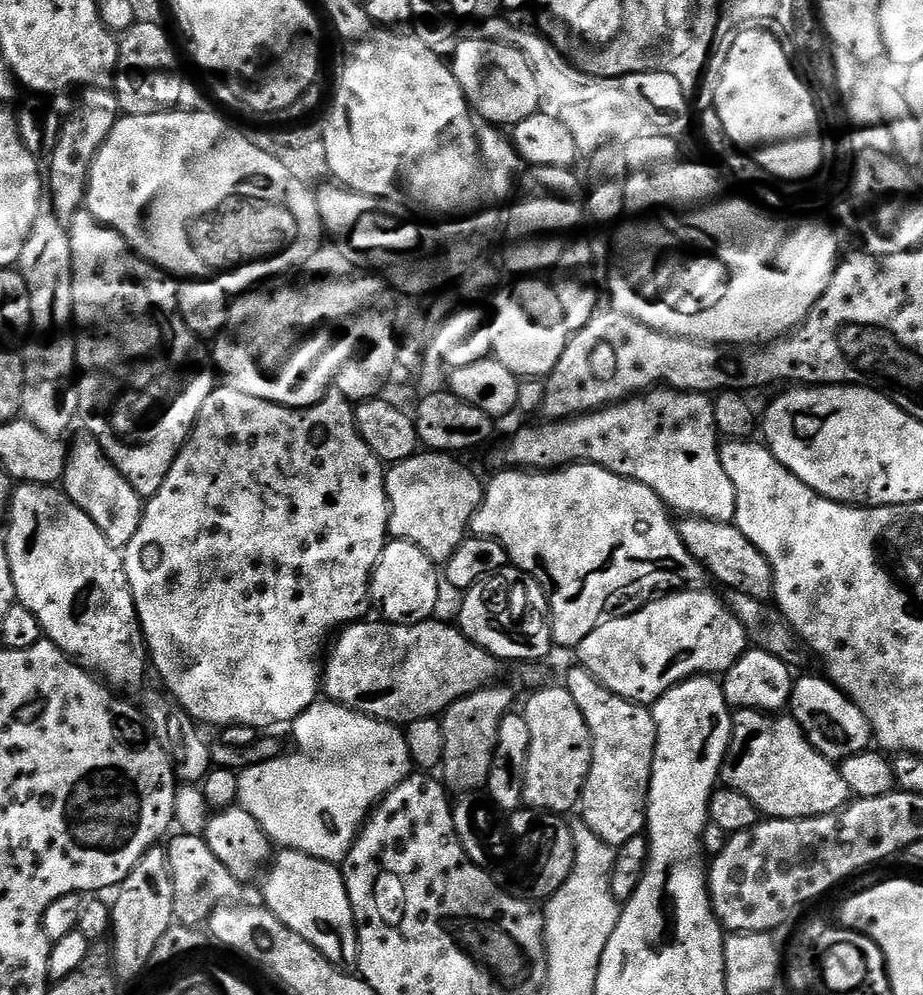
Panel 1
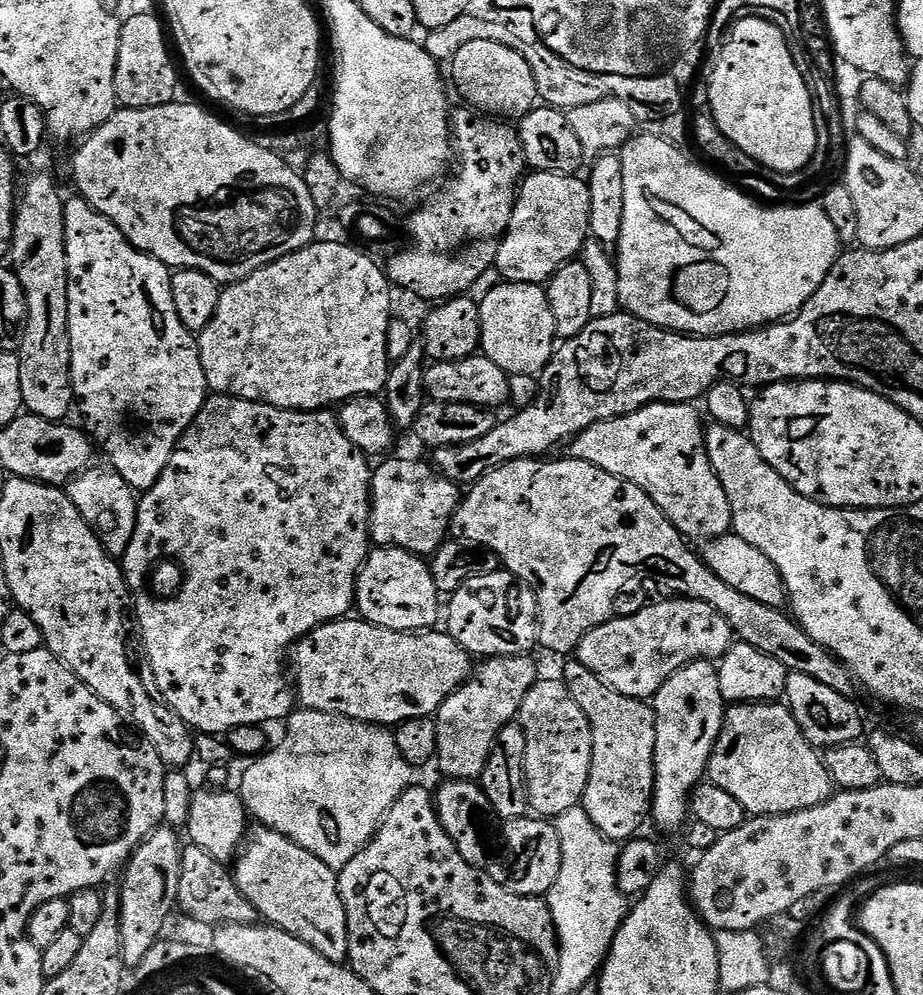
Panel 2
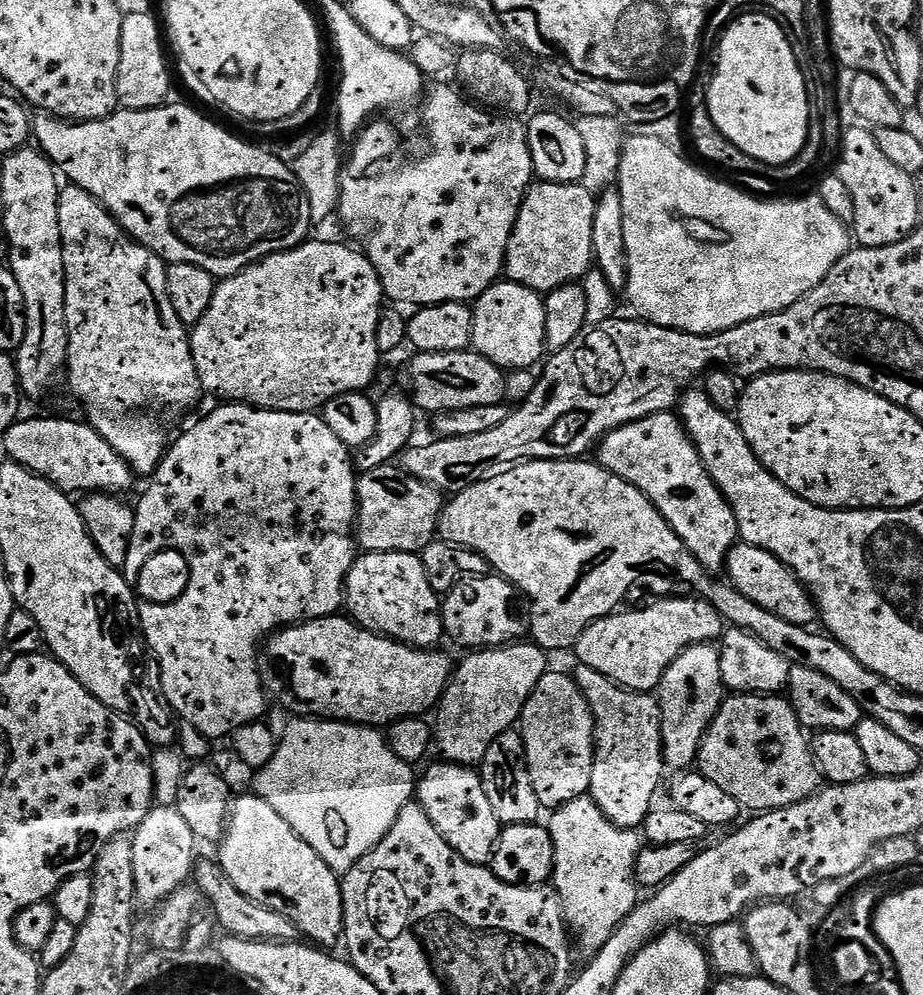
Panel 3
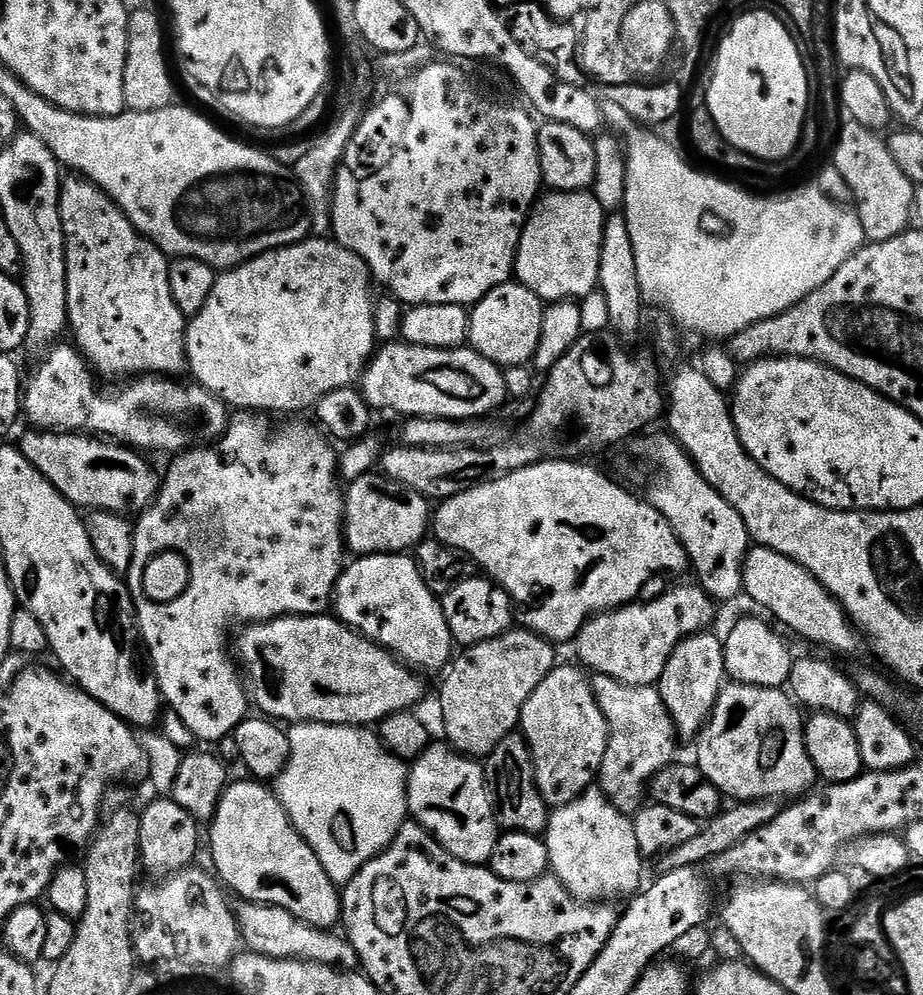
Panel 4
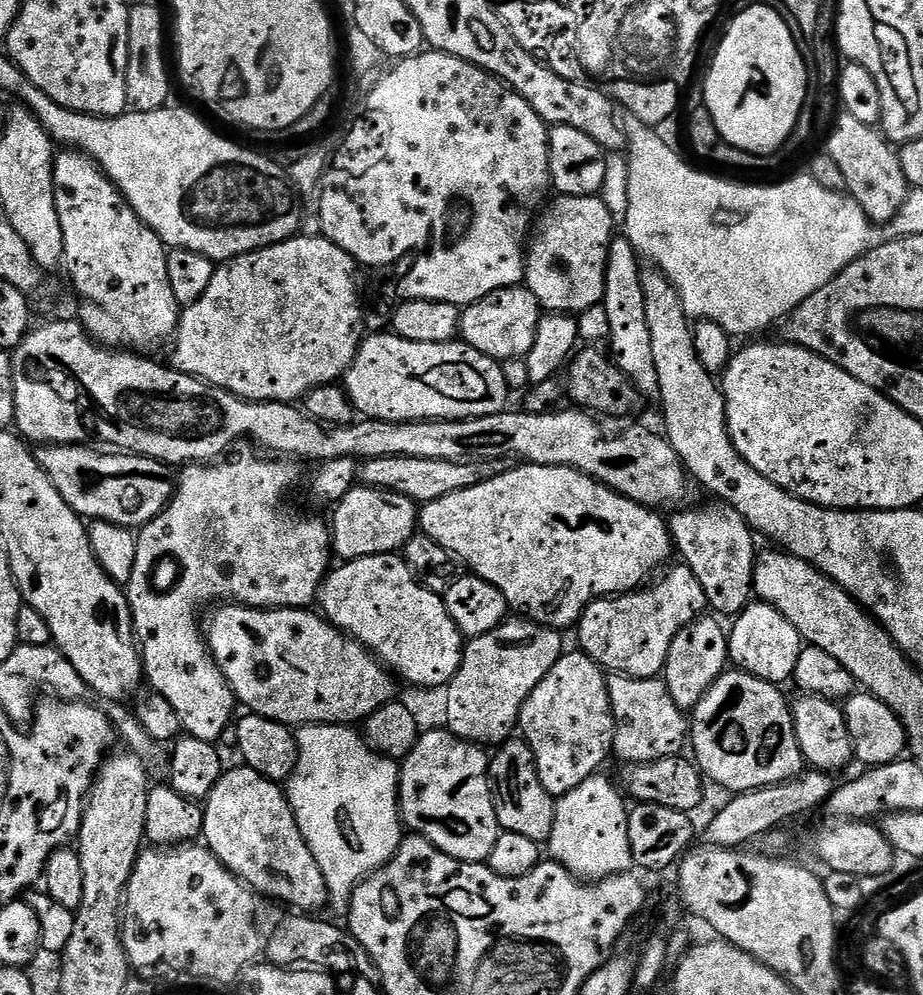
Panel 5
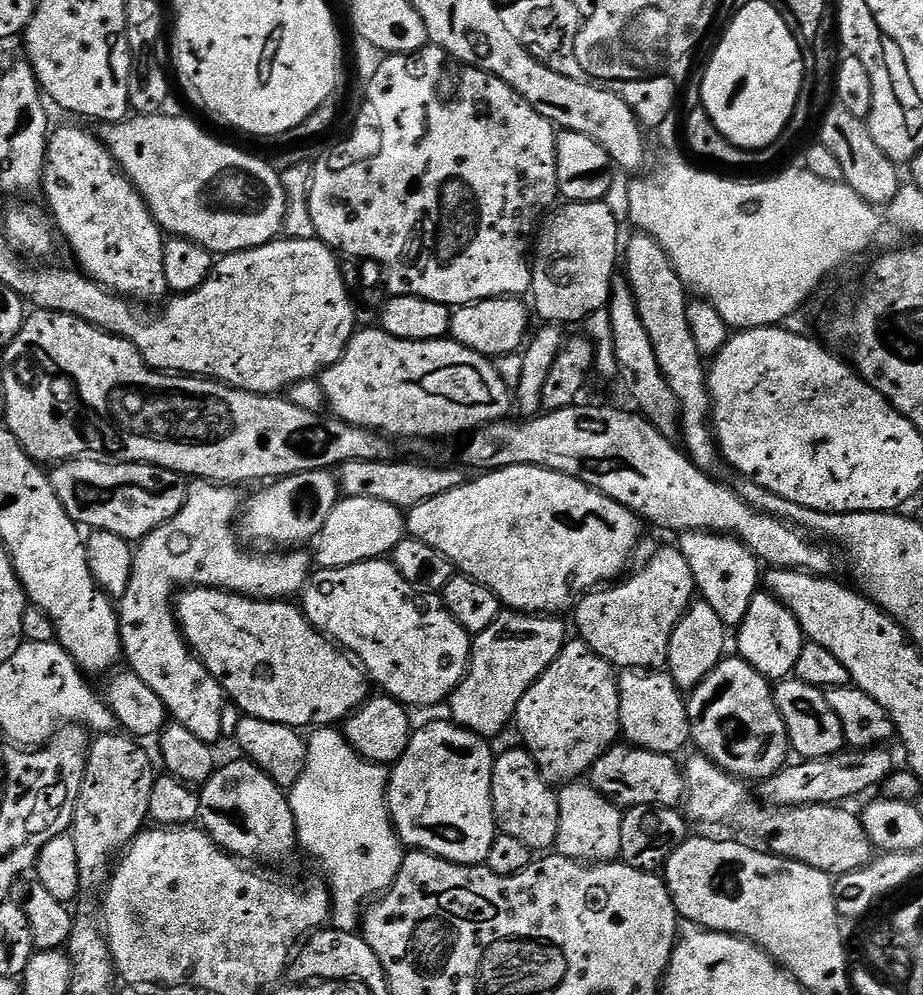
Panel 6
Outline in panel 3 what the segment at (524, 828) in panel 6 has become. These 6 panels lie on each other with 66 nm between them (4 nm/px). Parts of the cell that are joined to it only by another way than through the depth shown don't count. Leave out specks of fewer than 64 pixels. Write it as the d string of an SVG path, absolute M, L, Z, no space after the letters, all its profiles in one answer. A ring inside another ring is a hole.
M519 731L498 734L498 738L494 738L490 745L490 750L486 750L486 758L478 766L478 771L482 786L486 790L486 798L490 798L490 806L500 819L501 825L534 824L541 819L542 809L538 794L534 794L534 782L530 782L524 740Z

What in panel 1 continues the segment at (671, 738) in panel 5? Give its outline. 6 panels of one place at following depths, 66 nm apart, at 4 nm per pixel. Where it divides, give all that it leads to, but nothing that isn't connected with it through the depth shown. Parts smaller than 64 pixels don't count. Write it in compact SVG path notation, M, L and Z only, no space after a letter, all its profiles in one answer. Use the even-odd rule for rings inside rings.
M579 666L569 670L562 684L570 698L574 698L578 710L582 710L582 718L586 718L592 735L592 765L580 795L579 819L615 850L630 842L630 838L641 835L646 828L648 787L656 749L652 709L606 690L594 674Z

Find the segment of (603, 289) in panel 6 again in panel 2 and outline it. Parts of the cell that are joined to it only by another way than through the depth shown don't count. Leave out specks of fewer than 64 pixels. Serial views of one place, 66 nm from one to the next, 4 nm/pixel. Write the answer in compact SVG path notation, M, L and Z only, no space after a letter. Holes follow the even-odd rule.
M529 171L520 182L508 233L500 243L495 271L509 284L547 285L559 268L577 259L590 233L590 190L587 179L563 172Z

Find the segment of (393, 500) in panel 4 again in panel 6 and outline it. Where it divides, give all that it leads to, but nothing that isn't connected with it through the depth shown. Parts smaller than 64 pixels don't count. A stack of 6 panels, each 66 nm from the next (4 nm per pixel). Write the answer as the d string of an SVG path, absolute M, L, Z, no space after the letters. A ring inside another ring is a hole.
M340 498L326 526L314 541L314 560L320 568L341 568L354 566L364 560L379 560L387 557L406 538L406 516L390 502L380 502L378 498Z

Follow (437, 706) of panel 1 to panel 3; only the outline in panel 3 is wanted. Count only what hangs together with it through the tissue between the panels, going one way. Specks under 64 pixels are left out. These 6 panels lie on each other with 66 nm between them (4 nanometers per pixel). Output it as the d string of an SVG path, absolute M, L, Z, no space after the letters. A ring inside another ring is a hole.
M337 614L275 633L262 652L262 683L267 695L296 712L292 714L390 726L407 716L423 717L439 705L451 681L454 660L436 651L440 650L413 648L391 636L380 636Z

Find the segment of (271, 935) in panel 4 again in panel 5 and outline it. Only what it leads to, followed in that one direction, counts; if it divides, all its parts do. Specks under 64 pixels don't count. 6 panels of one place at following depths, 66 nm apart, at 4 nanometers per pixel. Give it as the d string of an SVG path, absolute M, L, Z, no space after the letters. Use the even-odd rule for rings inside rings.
M288 914L276 924L276 929L266 940L267 963L278 968L303 966L308 970L319 970L337 978L352 975L352 978L368 978L373 975L372 960L366 950L353 938L347 927L331 924L328 920L316 920L312 914Z

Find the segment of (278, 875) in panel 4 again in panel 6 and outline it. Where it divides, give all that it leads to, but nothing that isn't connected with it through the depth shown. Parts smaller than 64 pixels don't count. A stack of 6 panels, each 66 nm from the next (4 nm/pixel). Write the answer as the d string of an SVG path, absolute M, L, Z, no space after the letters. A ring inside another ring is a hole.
M247 758L232 760L229 764L221 763L216 773L199 789L200 818L208 837L219 848L237 857L257 856L260 860L284 860L292 851L297 851L296 823L292 807L288 804L285 789L280 788L261 768Z

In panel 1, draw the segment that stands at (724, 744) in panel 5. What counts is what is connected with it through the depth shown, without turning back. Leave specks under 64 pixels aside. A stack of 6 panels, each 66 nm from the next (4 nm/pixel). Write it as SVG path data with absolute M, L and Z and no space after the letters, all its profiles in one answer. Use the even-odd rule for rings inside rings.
M753 708L732 712L732 737L720 768L720 780L746 794L759 812L773 820L825 816L850 800L839 767L810 746L791 714L755 712Z

